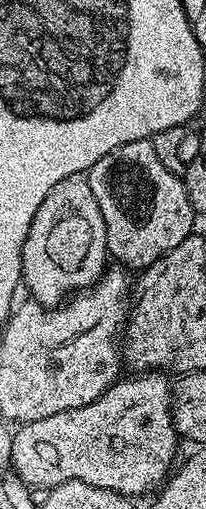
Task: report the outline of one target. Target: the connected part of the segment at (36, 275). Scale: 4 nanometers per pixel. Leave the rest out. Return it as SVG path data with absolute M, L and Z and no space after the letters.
M86 173L68 175L68 179L60 179L60 183L56 183L56 187L52 187L52 191L48 191L44 203L40 203L40 207L32 219L22 252L22 285L30 292L27 294L33 300L47 307L57 307L71 295L95 285L107 268L108 254L106 252L104 215L100 215L96 195L92 195L92 183Z

